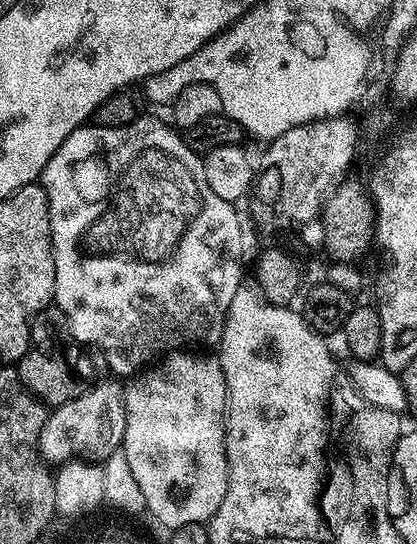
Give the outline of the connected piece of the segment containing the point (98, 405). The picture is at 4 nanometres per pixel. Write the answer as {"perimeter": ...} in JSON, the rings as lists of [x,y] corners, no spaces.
{"perimeter":[[[96,383],[86,387],[79,397],[52,408],[46,414],[45,424],[37,442],[37,450],[46,464],[103,461],[120,448],[125,436],[125,401],[122,384]]]}

